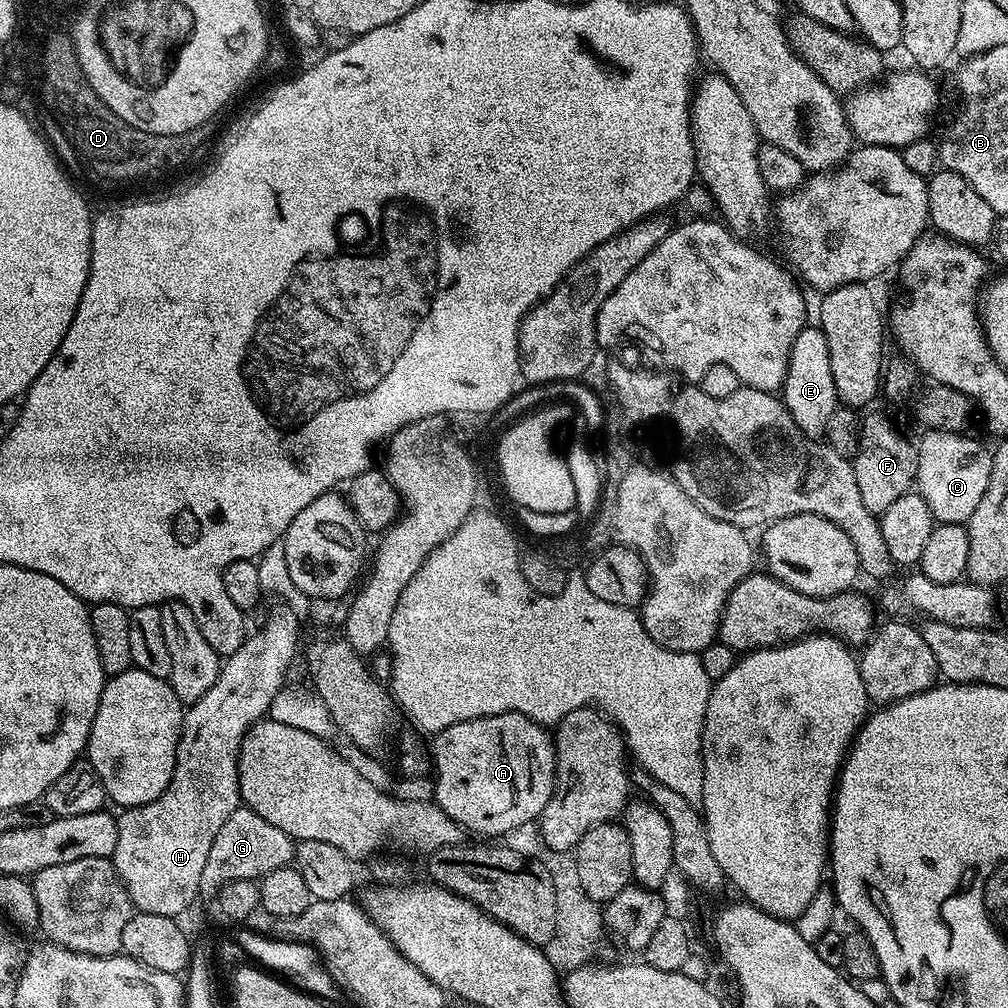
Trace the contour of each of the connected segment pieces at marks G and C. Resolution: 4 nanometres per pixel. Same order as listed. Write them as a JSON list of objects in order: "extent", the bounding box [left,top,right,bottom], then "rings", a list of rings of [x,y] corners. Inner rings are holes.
[{"extent":[199,808,295,897],"rings":[[[236,808],[234,814],[222,824],[213,845],[210,846],[209,857],[199,882],[201,895],[213,897],[232,880],[259,881],[276,869],[289,867],[295,859],[295,845],[292,837],[272,823],[266,822],[251,808]]]},{"extent":[915,430,992,524],"rings":[[[928,430],[918,440],[915,491],[930,506],[933,521],[964,524],[978,510],[992,477],[992,452],[960,432]]]}]

